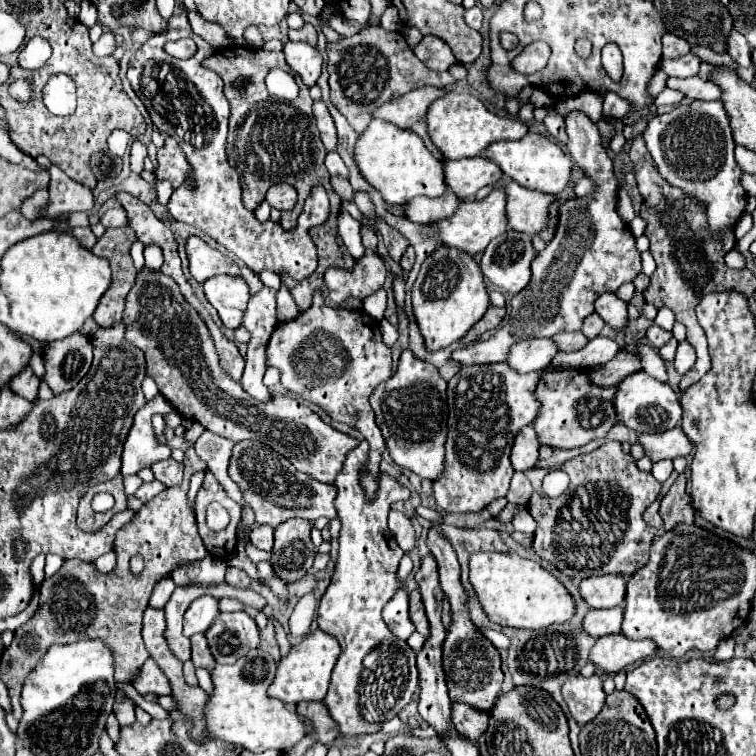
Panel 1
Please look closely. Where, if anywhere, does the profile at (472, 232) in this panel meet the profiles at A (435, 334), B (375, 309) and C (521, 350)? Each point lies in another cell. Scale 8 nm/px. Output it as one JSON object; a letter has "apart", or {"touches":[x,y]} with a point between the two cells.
{"A":{"touches":[458,249]},"B":"apart","C":"apart"}

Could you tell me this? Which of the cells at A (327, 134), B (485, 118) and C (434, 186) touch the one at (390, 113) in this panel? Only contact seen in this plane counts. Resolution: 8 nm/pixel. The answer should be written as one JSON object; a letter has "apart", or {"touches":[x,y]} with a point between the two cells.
{"A":"apart","B":{"touches":[433,101]},"C":{"touches":[392,123]}}

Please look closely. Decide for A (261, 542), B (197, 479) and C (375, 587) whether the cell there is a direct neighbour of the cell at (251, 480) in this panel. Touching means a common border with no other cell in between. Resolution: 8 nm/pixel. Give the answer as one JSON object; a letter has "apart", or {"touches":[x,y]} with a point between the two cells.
{"A":{"touches":[265,524]},"B":"apart","C":{"touches":[334,498]}}

